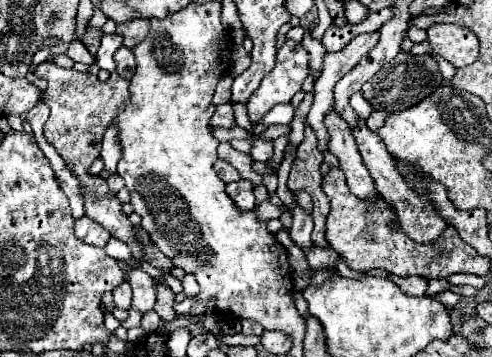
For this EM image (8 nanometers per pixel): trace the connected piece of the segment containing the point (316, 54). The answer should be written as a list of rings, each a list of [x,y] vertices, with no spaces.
[[[312,29],[306,31],[306,35],[304,35],[304,39],[302,39],[302,45],[304,45],[306,51],[310,53],[310,69],[312,69],[314,81],[316,81],[316,79],[320,77],[320,73],[322,73],[322,59],[324,59],[324,55],[326,55],[326,49],[324,49],[322,41],[318,41],[318,39],[312,37]]]

